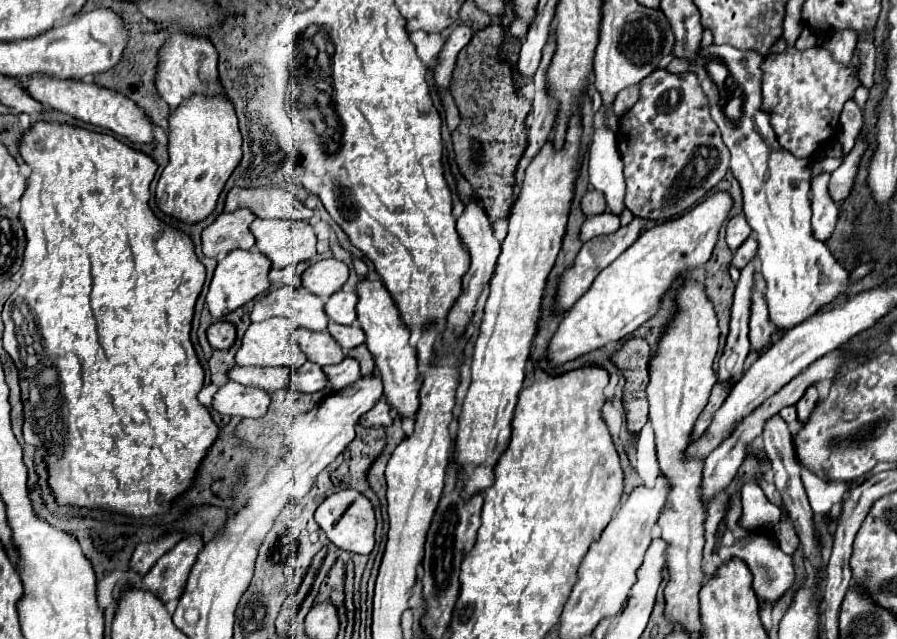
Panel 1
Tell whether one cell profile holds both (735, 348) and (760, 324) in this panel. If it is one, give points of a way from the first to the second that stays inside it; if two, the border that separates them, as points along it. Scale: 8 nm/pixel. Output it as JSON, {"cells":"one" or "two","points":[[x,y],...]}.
{"cells":"two","points":[[751,352],[749,341],[749,321],[751,316],[751,307],[753,306],[753,289],[755,282],[754,276],[758,272]]}

